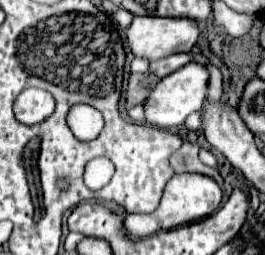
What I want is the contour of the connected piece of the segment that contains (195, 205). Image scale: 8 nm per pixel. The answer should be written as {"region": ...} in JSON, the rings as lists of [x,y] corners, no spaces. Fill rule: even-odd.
{"region":[[[180,173],[166,183],[158,209],[154,209],[150,214],[128,214],[124,220],[125,230],[131,237],[144,237],[160,229],[174,229],[212,215],[218,209],[220,201],[222,201],[222,189],[214,179],[198,173]]]}

